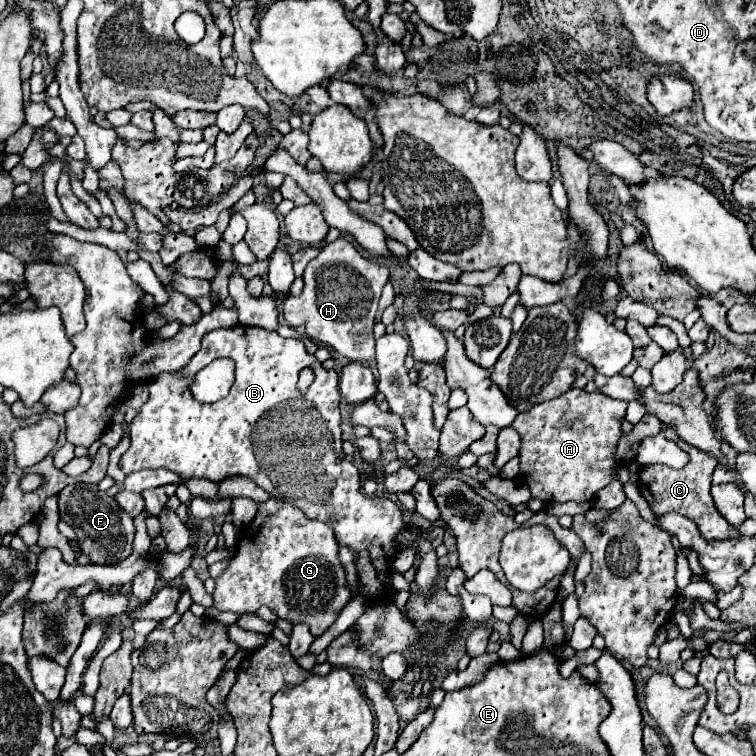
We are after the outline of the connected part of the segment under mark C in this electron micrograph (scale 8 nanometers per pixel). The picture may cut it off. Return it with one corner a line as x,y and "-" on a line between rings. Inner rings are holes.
666,428
664,436
668,440
674,440
690,456
690,462
682,470
670,470
668,466
642,466
640,468
638,488
640,488
640,494
646,498
646,502
650,504
652,512
658,514
658,516
668,514
668,512
682,514
682,516
690,518
692,522
696,522
698,528
700,528
700,534
704,538
708,538
708,540
726,540
726,538
742,536
736,526
728,524
724,520
724,516
720,516
720,512
716,510
716,506
714,506
714,502
710,498
712,472
718,466
718,460
714,456
710,456
708,452
702,452
702,450
694,448
692,444
688,444
686,440
682,440
678,436
676,428

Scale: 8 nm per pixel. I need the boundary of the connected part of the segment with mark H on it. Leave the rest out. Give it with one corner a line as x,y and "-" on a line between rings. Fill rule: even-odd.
344,236
336,238
332,244
328,244
320,254
306,266
304,270
304,290
300,298
288,298
284,302
284,320
292,328
302,328
304,334
318,344
328,344
338,354
342,354
350,362
364,362
372,364
375,361
375,337
372,334
376,318
376,308
380,300
382,286
386,284
390,272
380,262
370,262
370,258
364,258
358,248
354,248
352,242
348,242

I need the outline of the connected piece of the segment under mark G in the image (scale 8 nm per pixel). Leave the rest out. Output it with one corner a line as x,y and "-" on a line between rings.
280,498
258,502
258,512
244,528
236,544
236,554
230,560
226,572
216,578
216,590
212,596
218,610
228,610
234,614
256,612
260,606
268,606
278,618
286,618
292,624
308,624
314,638
336,620
340,610
352,598
344,580
344,568
338,560
338,544
334,540
332,528
320,520
306,518
300,510

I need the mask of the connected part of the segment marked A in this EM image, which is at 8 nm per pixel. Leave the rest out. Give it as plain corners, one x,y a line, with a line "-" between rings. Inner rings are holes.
572,388
556,400
542,402
518,414
512,428
522,440
518,454
520,478
528,484
532,498
542,502
590,502
594,494
614,478
630,482
630,472
624,466
616,466
614,460
626,406
626,402
614,400
602,392
588,394
586,390
-
572,414
580,416
574,420

